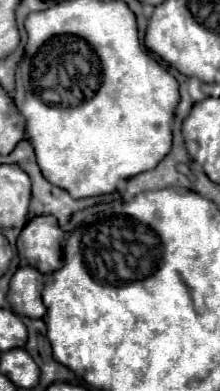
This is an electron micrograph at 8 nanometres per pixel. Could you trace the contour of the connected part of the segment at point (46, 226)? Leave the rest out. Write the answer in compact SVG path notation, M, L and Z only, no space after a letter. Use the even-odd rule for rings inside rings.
M51 215L33 217L17 237L19 257L45 275L63 267L65 233Z

